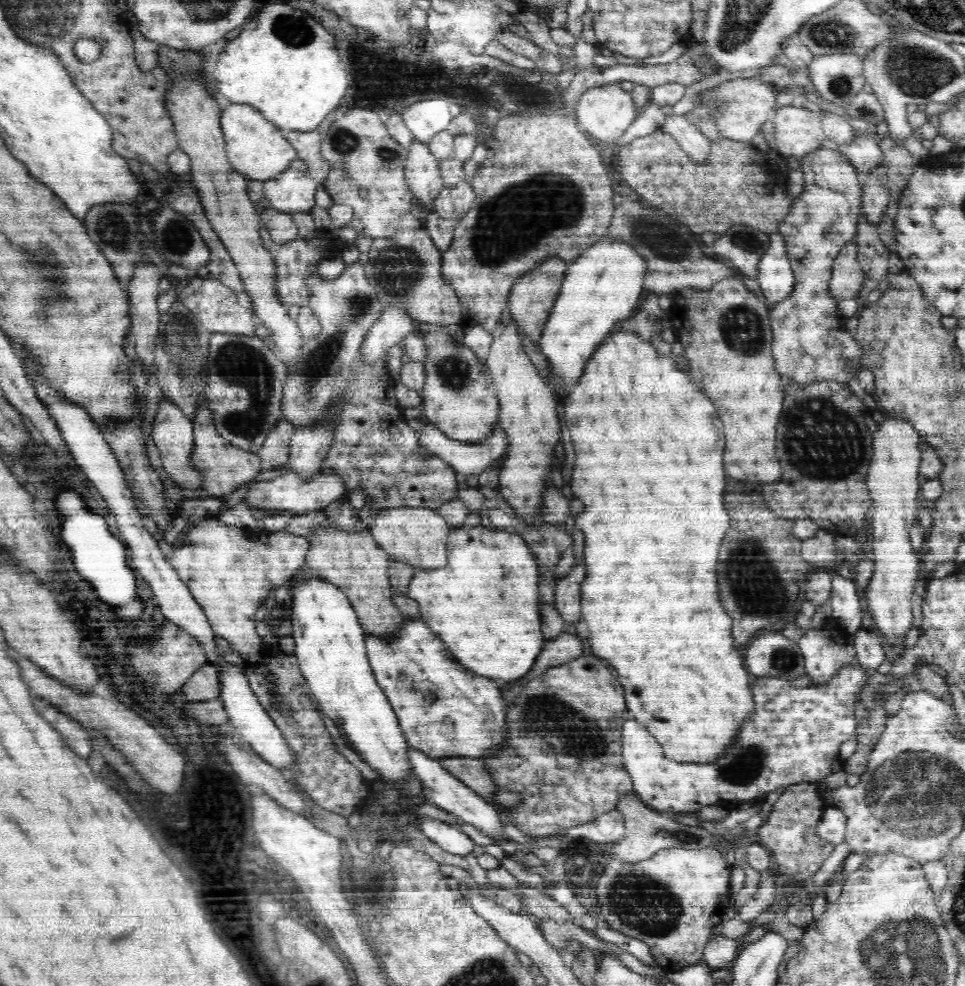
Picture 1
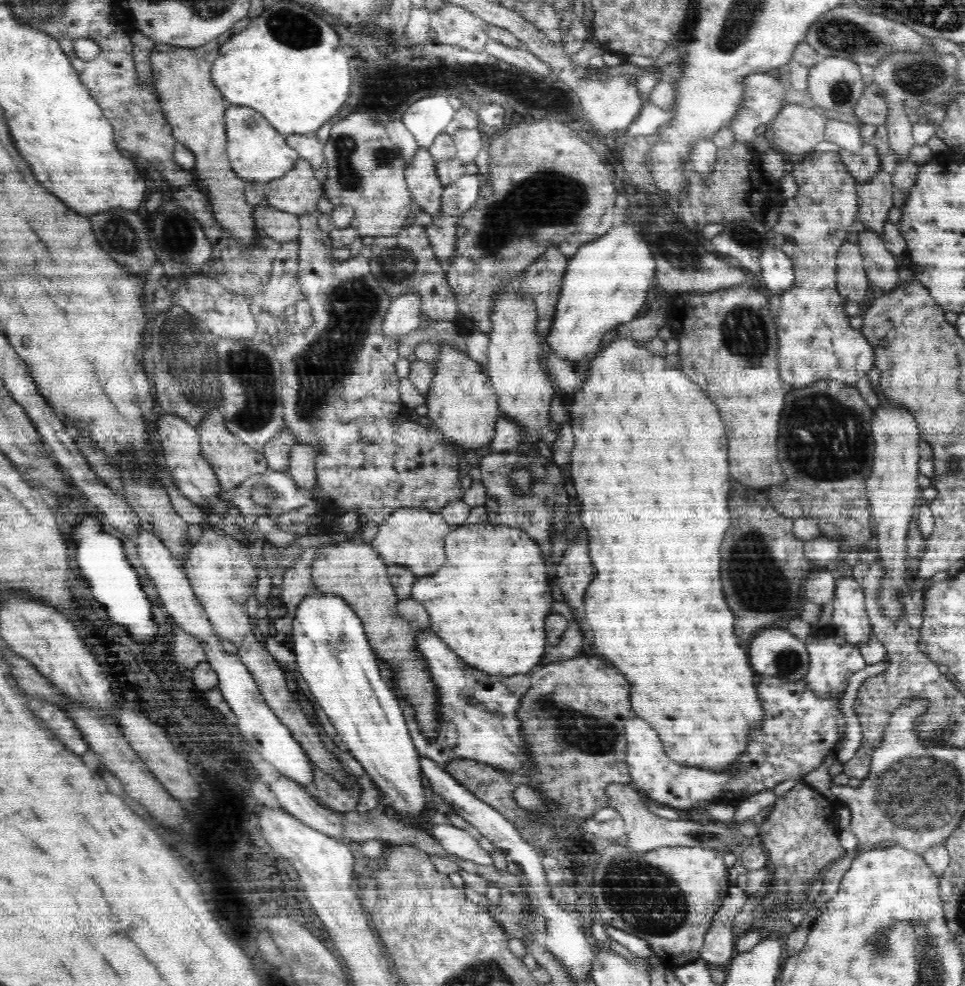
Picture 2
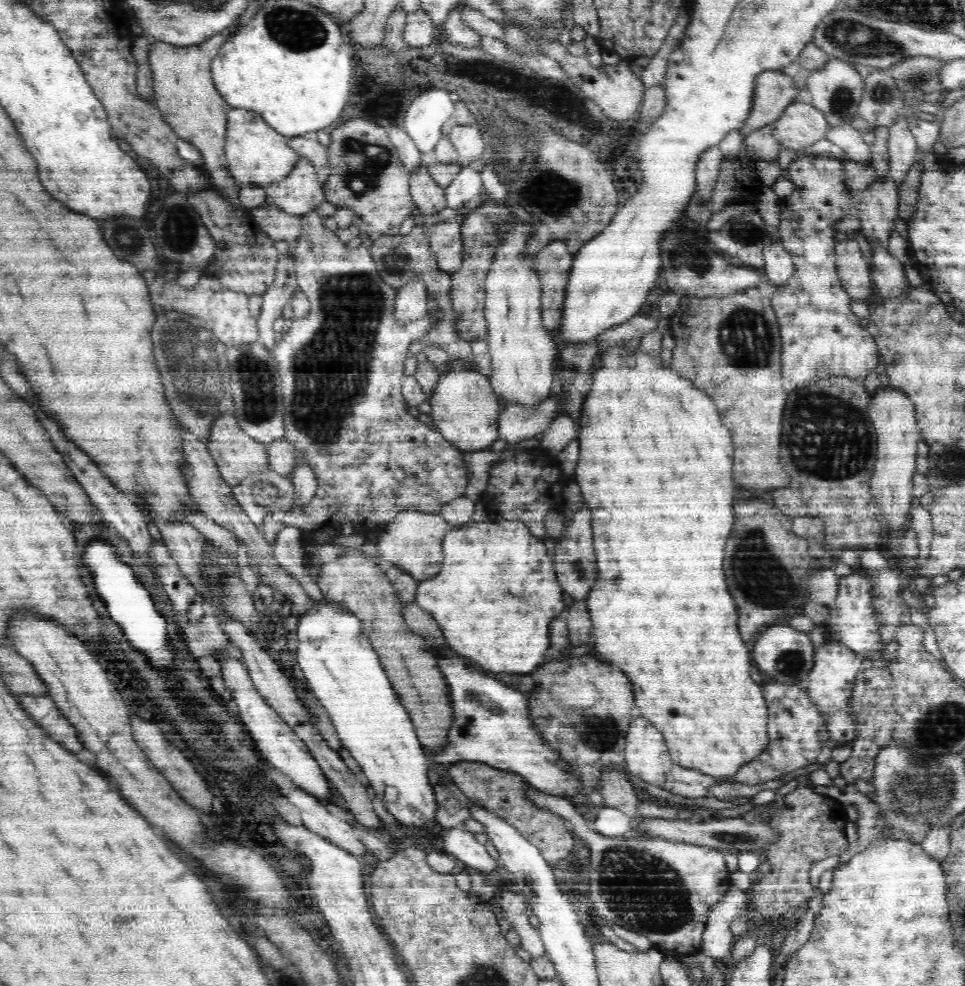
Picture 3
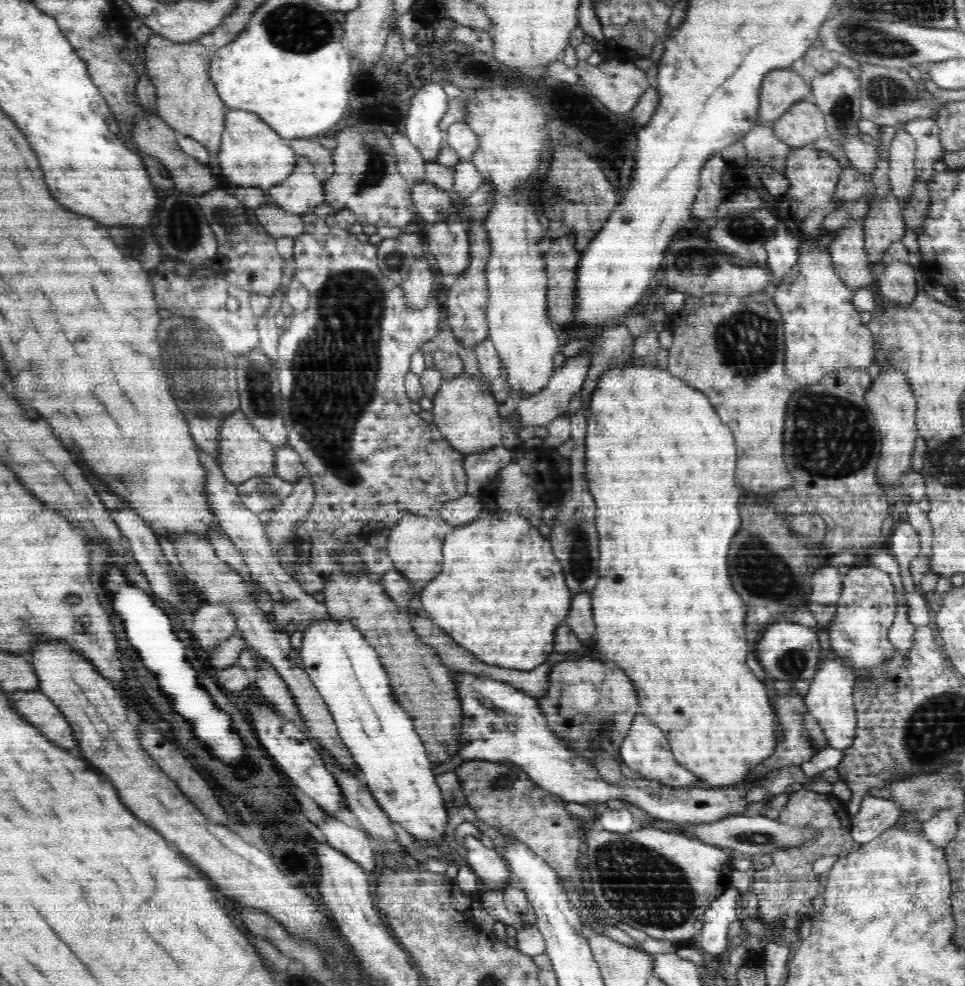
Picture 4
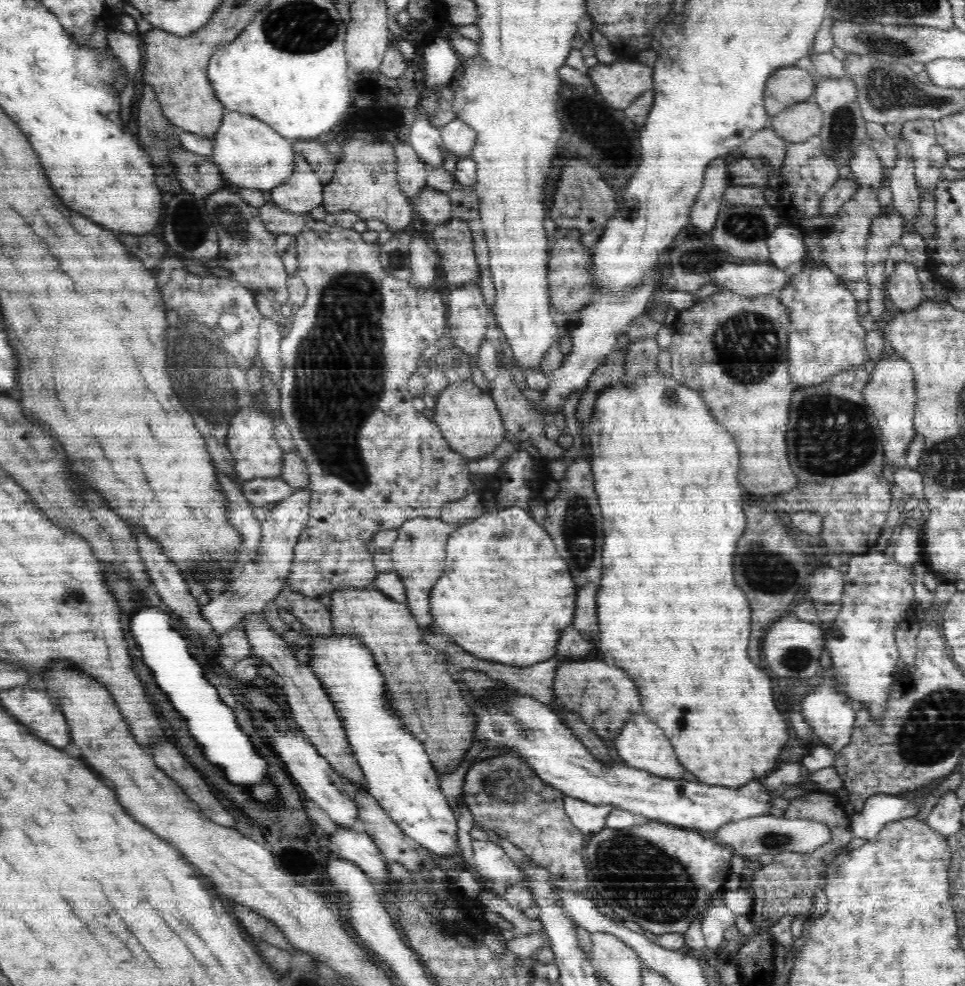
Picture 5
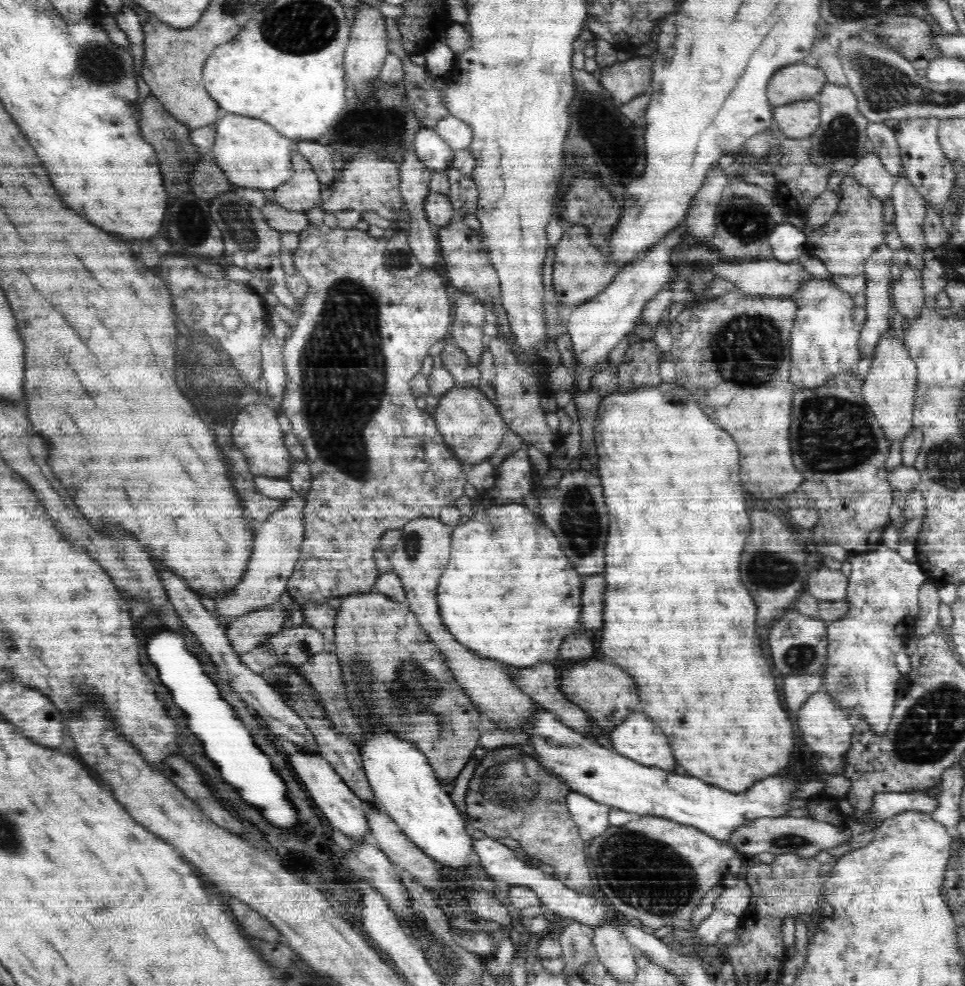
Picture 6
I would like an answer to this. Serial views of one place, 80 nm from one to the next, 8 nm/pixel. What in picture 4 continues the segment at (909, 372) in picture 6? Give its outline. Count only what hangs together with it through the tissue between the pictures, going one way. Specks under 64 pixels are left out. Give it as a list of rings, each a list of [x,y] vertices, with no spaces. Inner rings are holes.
[[[894,368],[894,370],[882,372],[880,378],[871,385],[872,388],[868,388],[866,392],[866,402],[875,418],[877,436],[881,441],[876,480],[884,485],[887,491],[890,490],[890,486],[900,487],[904,474],[911,471],[912,452],[918,438],[915,422],[917,402],[913,389],[910,388],[905,373],[901,372],[901,369]]]

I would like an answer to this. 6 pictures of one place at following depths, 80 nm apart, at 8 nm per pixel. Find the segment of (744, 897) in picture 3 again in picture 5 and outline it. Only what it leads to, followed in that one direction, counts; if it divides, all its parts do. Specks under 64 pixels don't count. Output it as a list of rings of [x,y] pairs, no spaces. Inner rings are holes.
[[[723,896],[714,899],[701,920],[701,930],[707,948],[716,949],[724,940],[724,931],[736,924],[736,916],[724,904]]]

